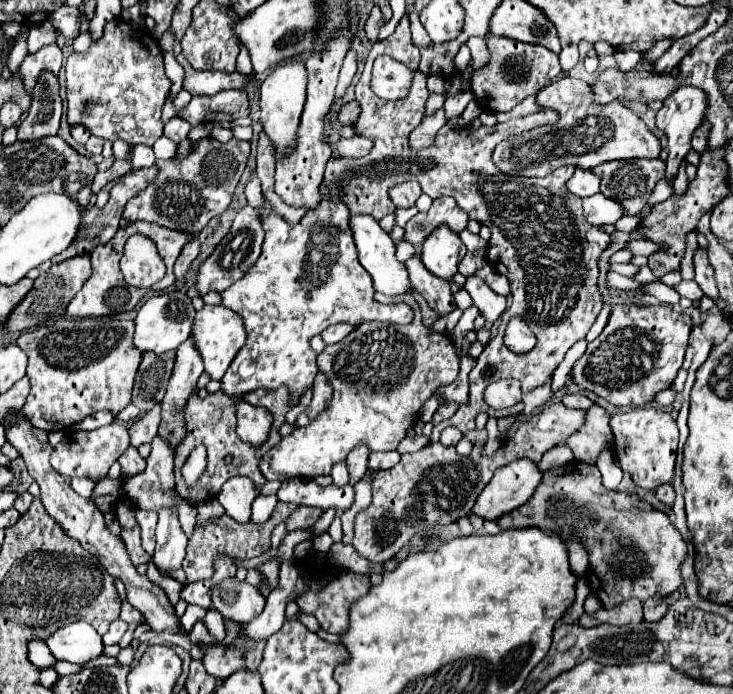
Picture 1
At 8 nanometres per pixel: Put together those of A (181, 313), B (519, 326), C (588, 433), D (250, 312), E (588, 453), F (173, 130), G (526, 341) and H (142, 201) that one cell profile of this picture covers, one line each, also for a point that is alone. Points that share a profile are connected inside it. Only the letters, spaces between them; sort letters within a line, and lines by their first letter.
A
B G
C E
D
F
H

